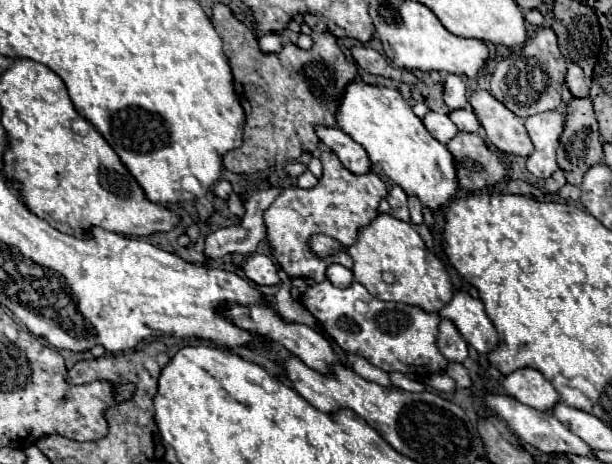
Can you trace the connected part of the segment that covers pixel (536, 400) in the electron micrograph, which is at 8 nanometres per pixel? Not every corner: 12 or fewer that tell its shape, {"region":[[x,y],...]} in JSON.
{"region":[[535,369],[509,373],[503,387],[537,411],[551,411],[559,393]]}

